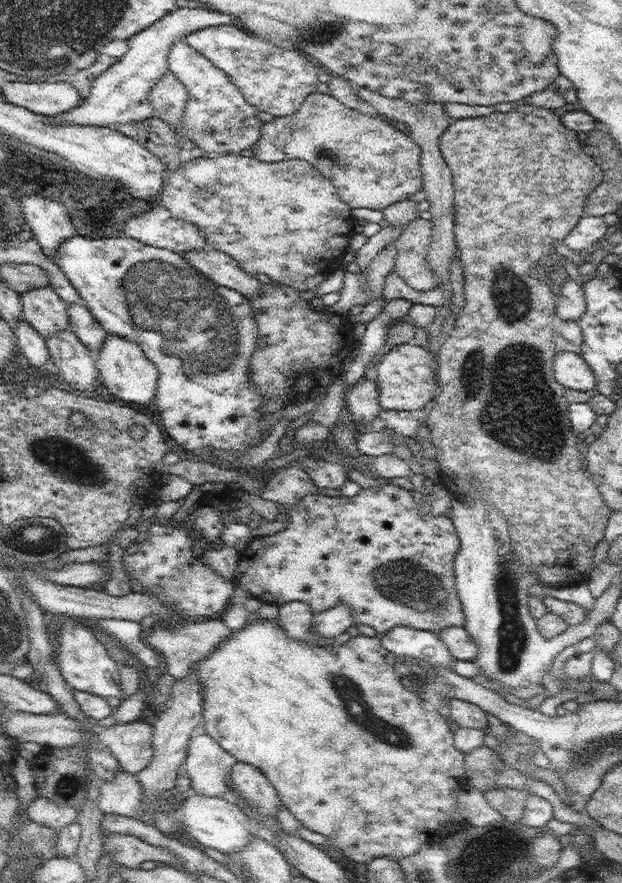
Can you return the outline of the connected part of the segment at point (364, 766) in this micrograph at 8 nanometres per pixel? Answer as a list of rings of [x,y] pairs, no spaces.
[[[255,615],[240,630],[234,630],[210,656],[192,664],[201,680],[202,724],[205,733],[216,739],[216,742],[237,761],[259,768],[277,790],[283,805],[288,807],[301,826],[326,836],[331,846],[340,850],[348,861],[353,860],[366,865],[380,856],[387,856],[390,860],[396,861],[412,856],[423,844],[432,842],[429,840],[432,840],[437,832],[446,830],[448,822],[456,824],[456,819],[462,819],[456,816],[456,808],[459,792],[466,783],[464,764],[466,754],[455,747],[454,734],[443,718],[440,706],[434,700],[426,700],[421,691],[415,692],[403,684],[394,671],[395,662],[396,655],[385,649],[377,636],[350,637],[346,643],[336,648],[310,646],[288,636],[277,620],[261,619]]]

